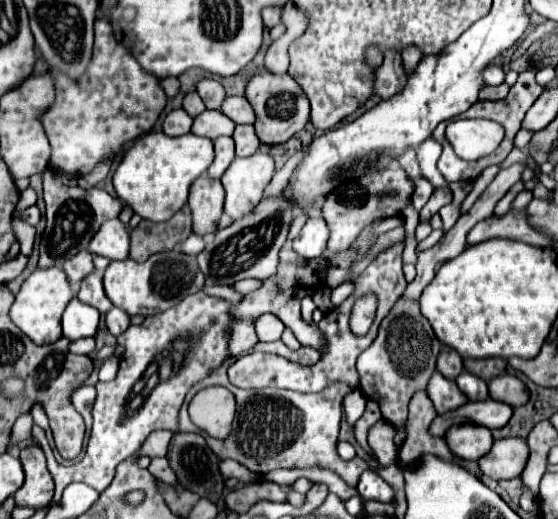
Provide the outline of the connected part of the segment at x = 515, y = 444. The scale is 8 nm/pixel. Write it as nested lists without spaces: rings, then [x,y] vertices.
[[[501,438],[477,462],[481,472],[493,480],[511,480],[521,476],[529,458],[529,446],[523,438]]]

